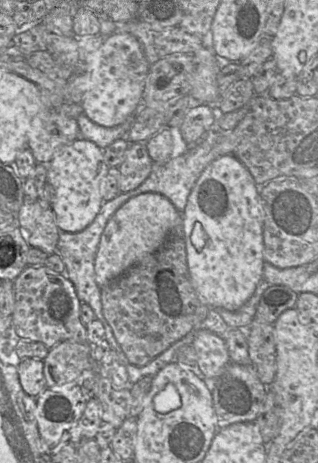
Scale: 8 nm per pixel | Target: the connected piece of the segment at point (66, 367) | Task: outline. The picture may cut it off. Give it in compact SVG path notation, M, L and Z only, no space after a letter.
M63 341L52 347L43 359L48 388L76 380L85 369L92 368L91 344Z

